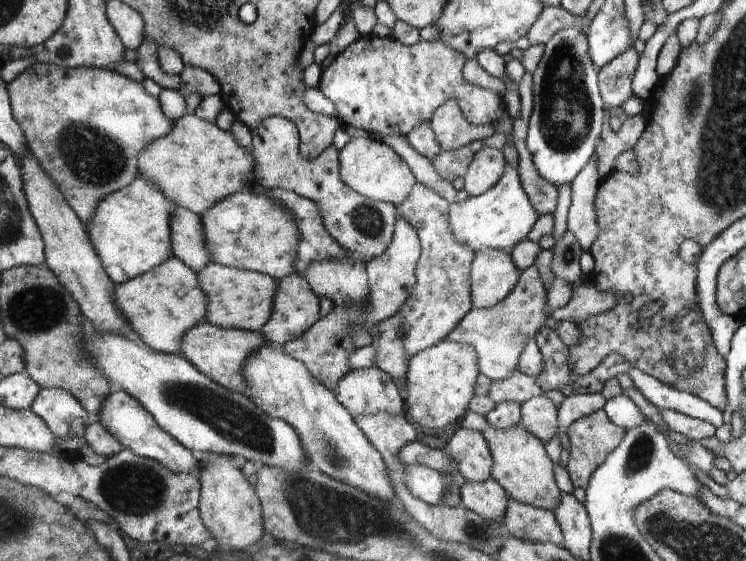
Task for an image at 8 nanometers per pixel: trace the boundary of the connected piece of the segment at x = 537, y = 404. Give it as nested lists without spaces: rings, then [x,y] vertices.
[[[544,395],[525,401],[521,406],[523,428],[543,442],[558,432],[557,407]]]

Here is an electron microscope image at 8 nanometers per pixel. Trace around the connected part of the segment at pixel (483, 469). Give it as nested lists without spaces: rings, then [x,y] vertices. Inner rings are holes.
[[[461,427],[454,432],[446,448],[460,476],[465,481],[478,483],[490,479],[492,456],[488,446],[482,433]]]

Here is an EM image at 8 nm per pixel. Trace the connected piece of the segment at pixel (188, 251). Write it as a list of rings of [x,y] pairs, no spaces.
[[[176,206],[171,217],[171,238],[172,256],[182,259],[196,273],[212,263],[202,216]]]

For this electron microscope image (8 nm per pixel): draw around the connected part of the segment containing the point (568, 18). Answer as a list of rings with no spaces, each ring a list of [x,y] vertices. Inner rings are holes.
[[[560,5],[546,6],[536,20],[536,26],[532,26],[528,32],[530,45],[543,46],[556,32],[571,27],[573,22],[574,15],[564,11]]]

